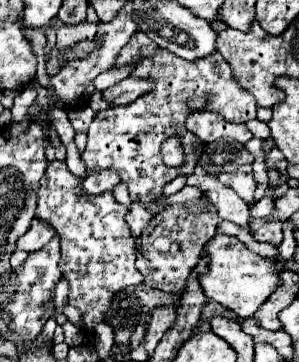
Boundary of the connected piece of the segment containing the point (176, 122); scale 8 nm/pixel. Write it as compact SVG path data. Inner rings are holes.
M158 47L156 53L148 59L142 59L132 71L130 77L136 79L152 79L154 87L152 91L140 95L134 103L120 105L106 109L104 113L98 113L88 129L88 145L82 153L82 161L86 165L86 175L94 175L100 171L116 171L120 181L128 185L132 203L150 203L162 197L162 187L176 179L178 175L192 175L198 163L196 155L196 141L198 137L188 133L184 121L188 115L196 113L196 109L188 107L188 101L192 99L204 99L206 105L202 111L210 111L216 115L222 115L230 123L246 123L250 119L256 119L256 101L252 95L248 95L244 89L238 87L238 83L232 79L230 65L220 53L196 59L196 61L184 61L172 51ZM178 135L184 145L186 163L182 167L170 169L164 167L160 157L160 143L170 137Z

